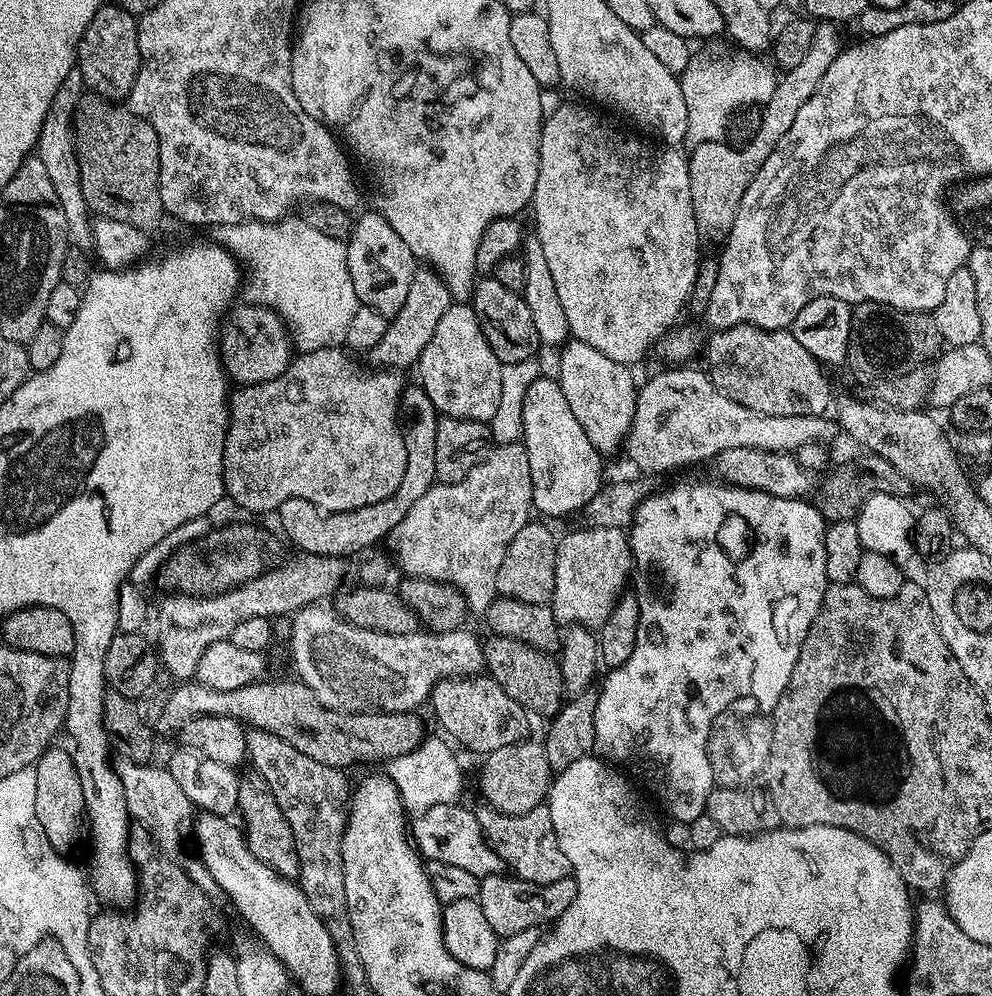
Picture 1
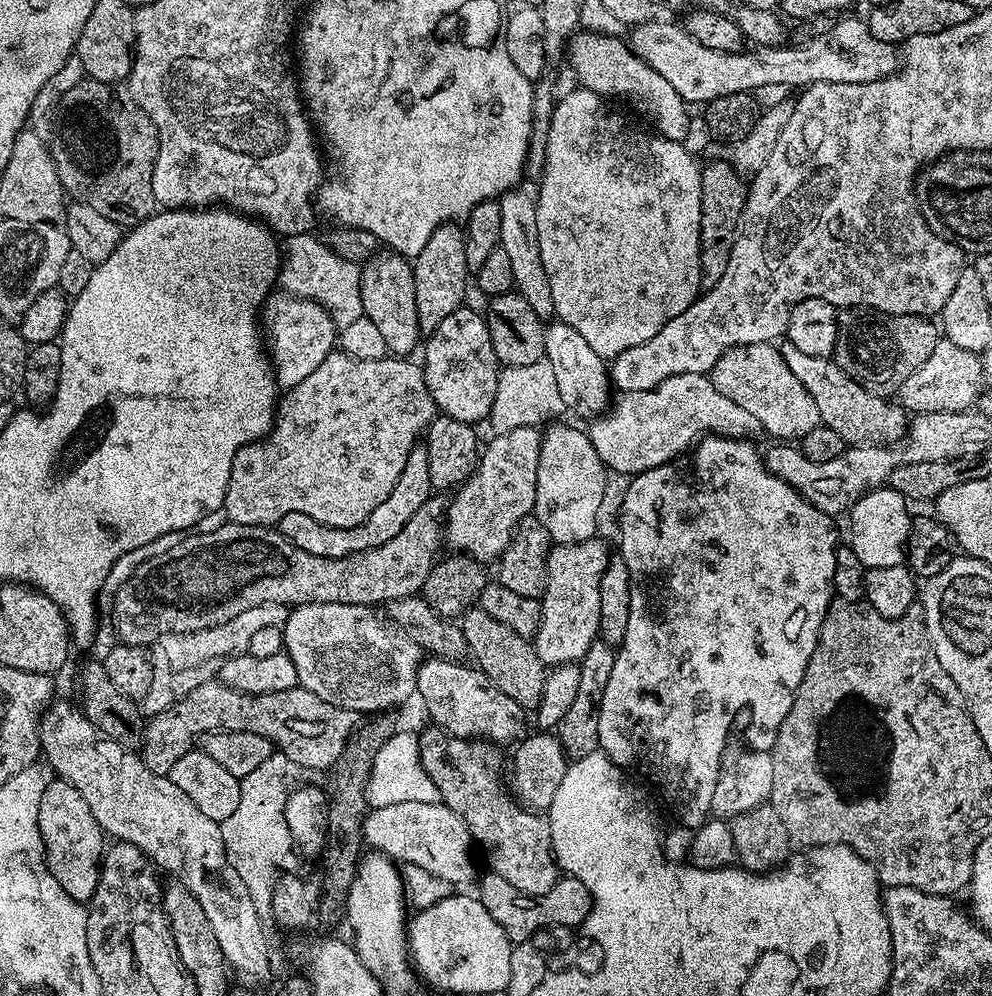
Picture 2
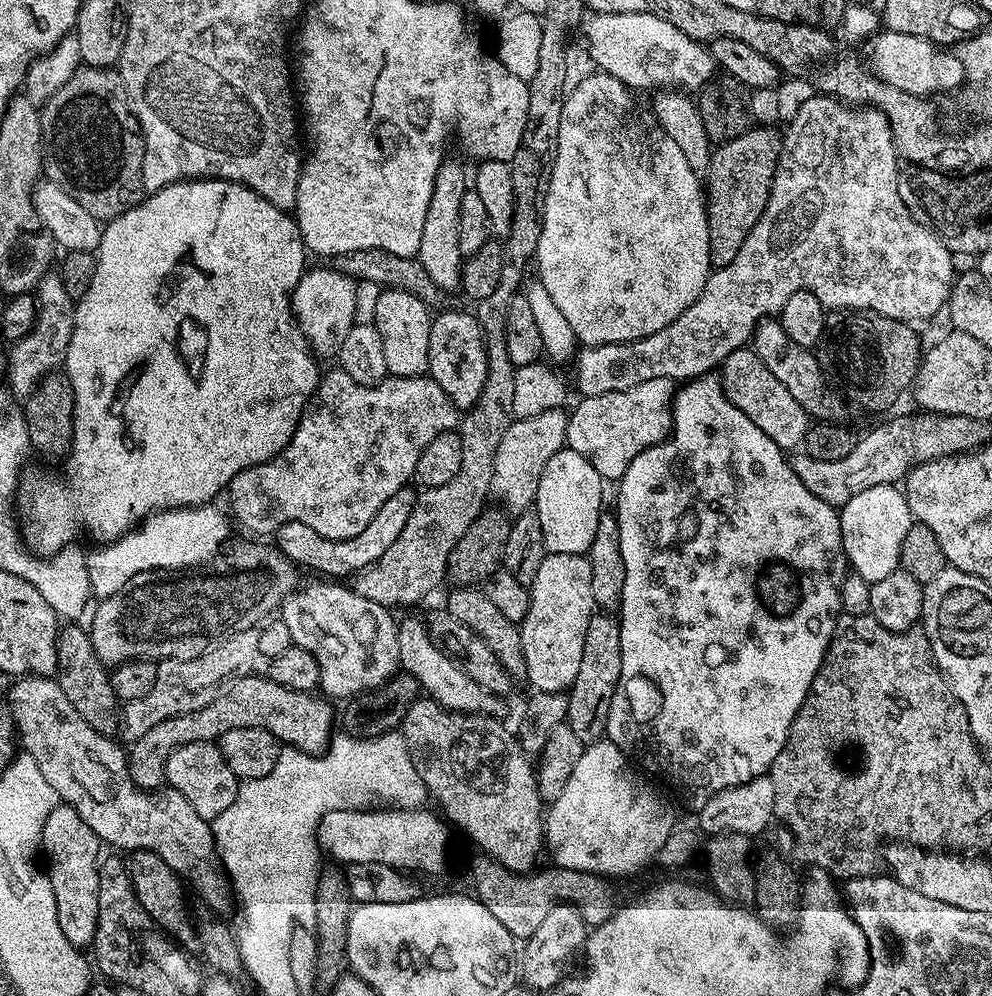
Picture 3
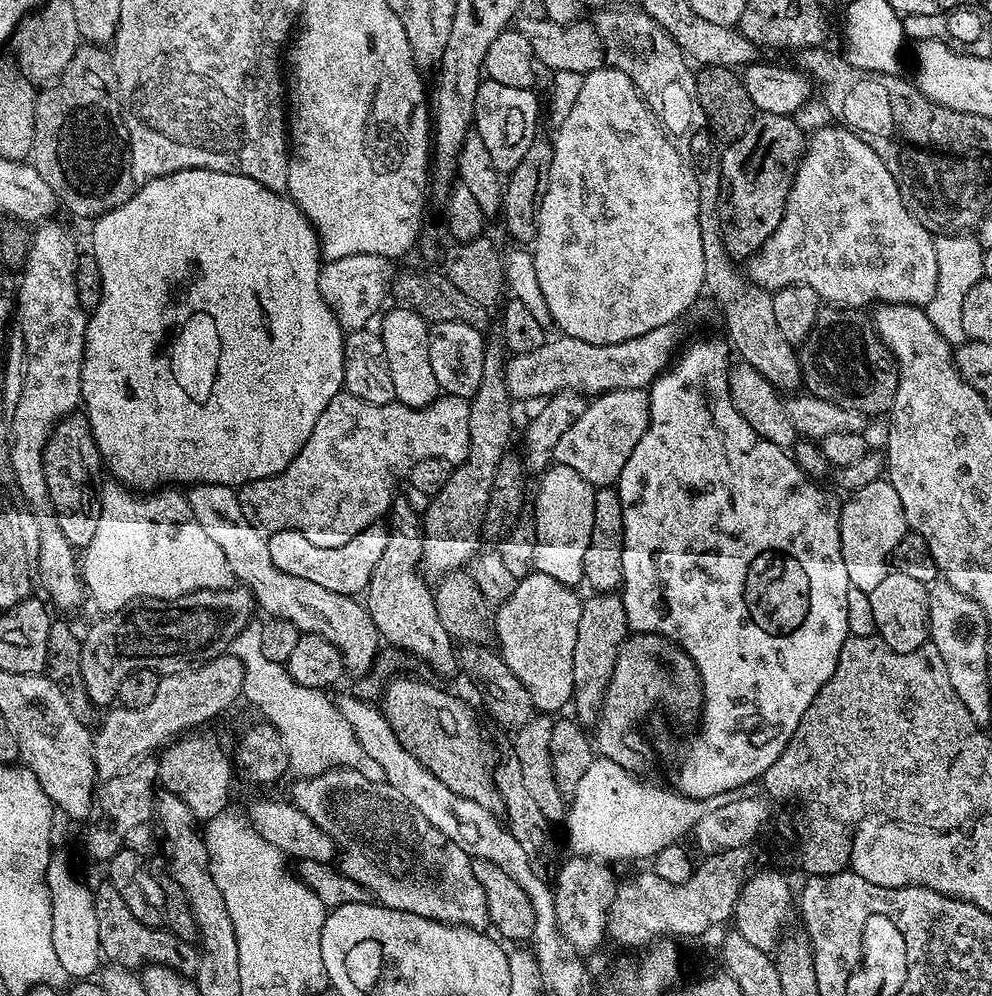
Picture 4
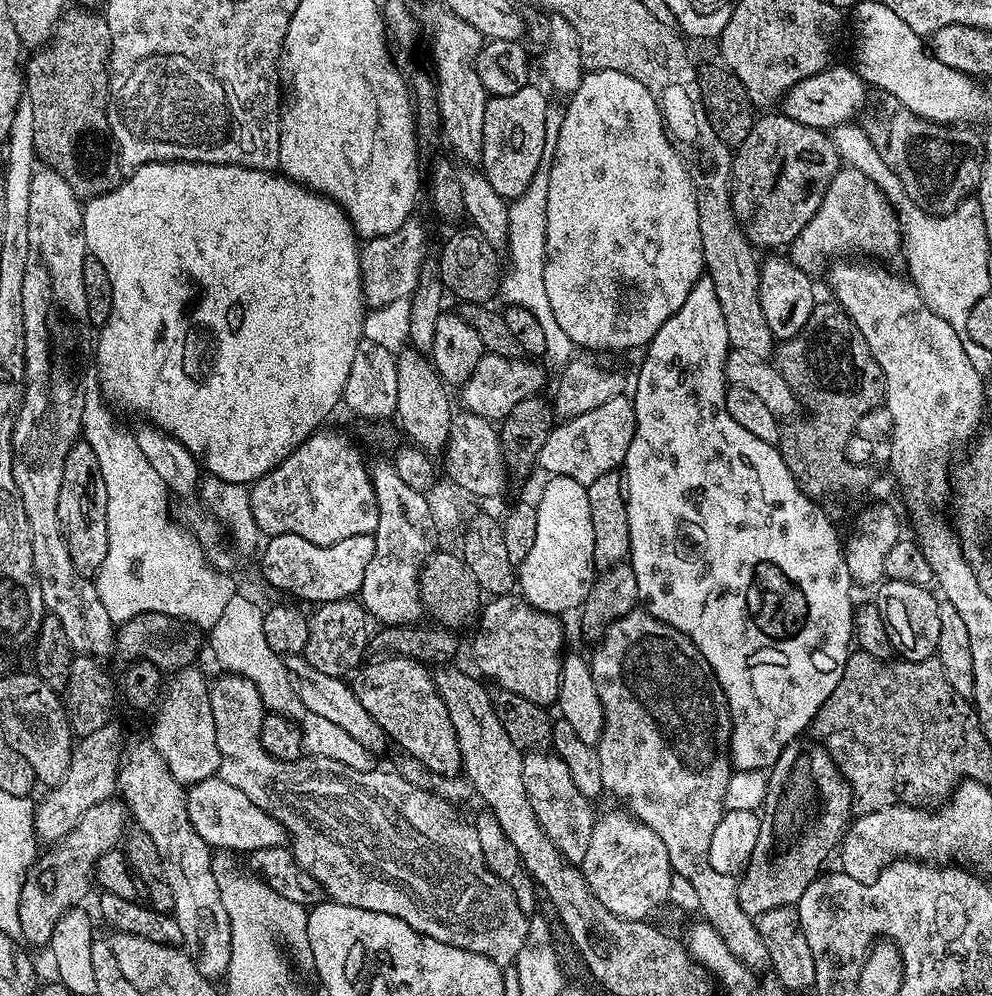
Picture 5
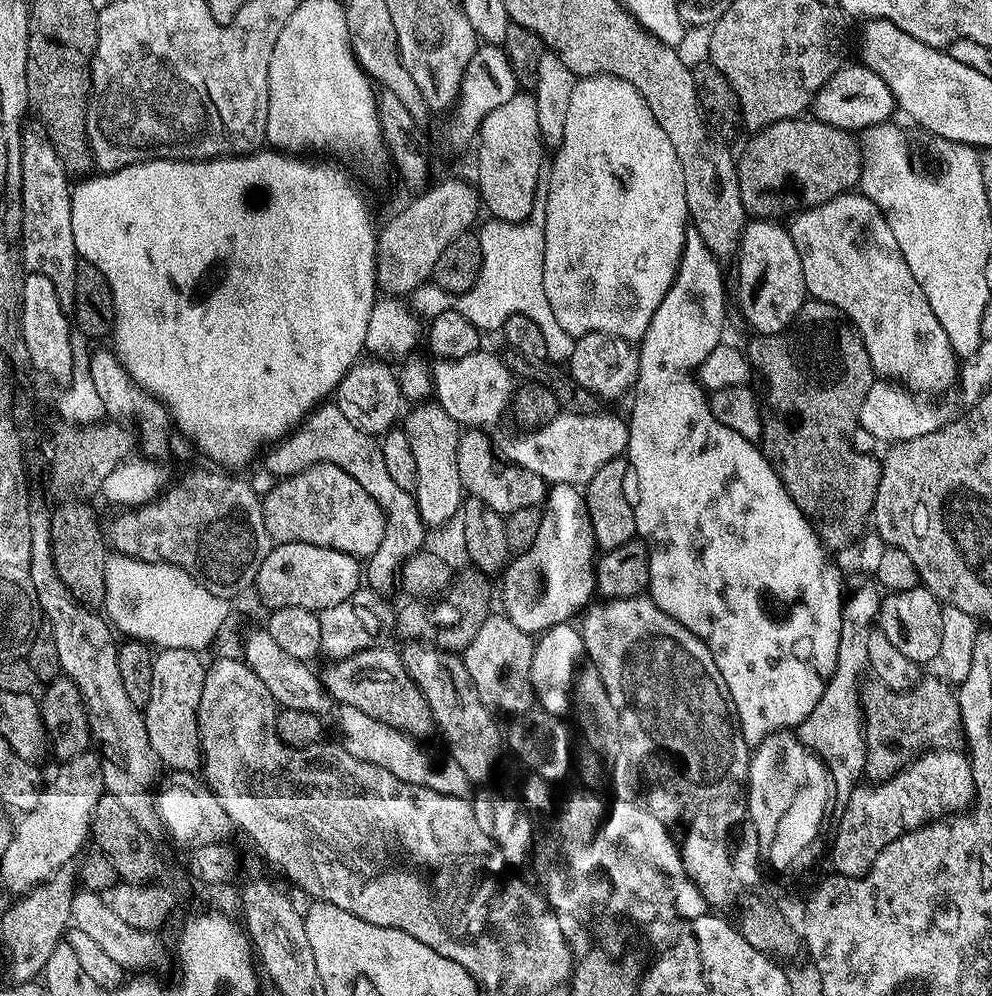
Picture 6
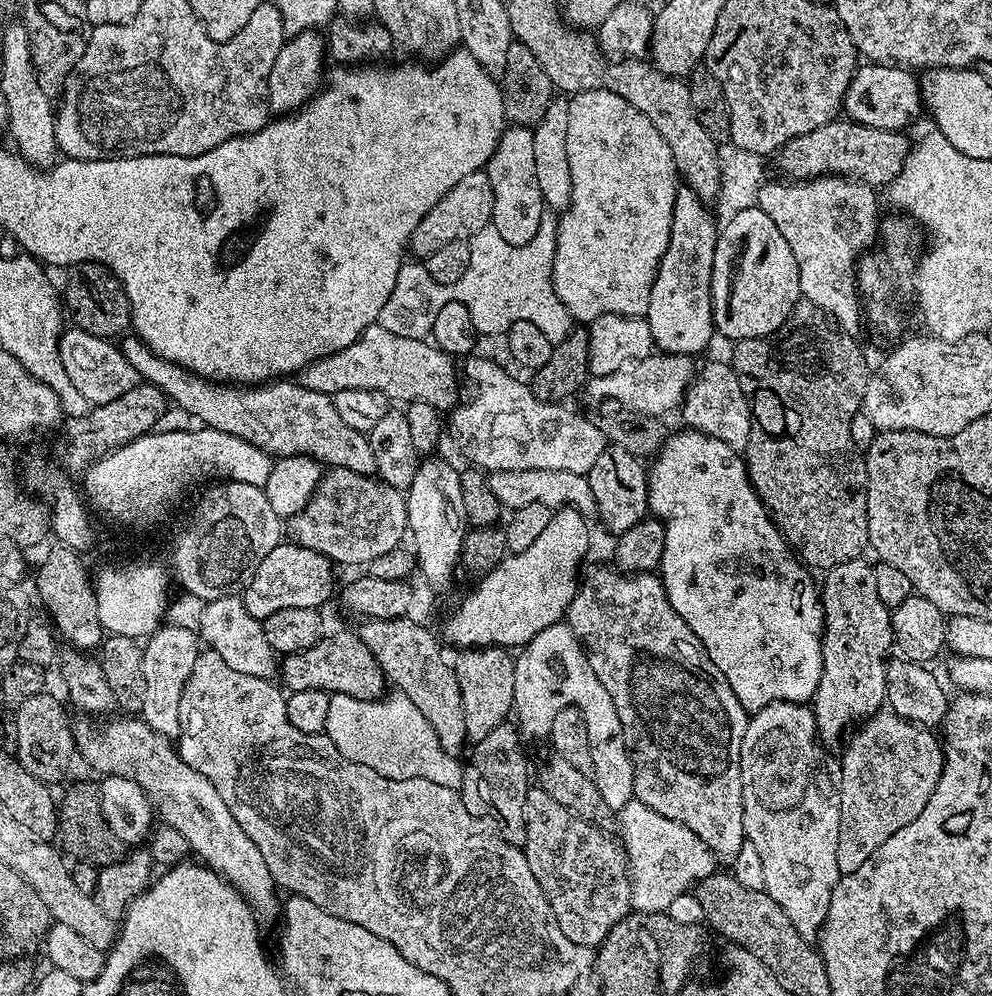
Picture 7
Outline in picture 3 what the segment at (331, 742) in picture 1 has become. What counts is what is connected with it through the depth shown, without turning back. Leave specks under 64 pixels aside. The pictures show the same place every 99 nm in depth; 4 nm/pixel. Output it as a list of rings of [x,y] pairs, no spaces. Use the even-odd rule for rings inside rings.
[[[249,674],[233,679],[223,691],[213,695],[212,701],[205,708],[166,718],[166,722],[158,722],[158,726],[146,730],[142,738],[131,741],[127,759],[133,783],[140,789],[163,789],[166,784],[166,762],[170,754],[174,754],[174,750],[191,744],[211,744],[219,741],[220,736],[226,734],[226,730],[266,730],[274,734],[274,738],[279,740],[281,745],[296,748],[299,752],[323,753],[334,735],[332,712],[328,709],[329,701],[316,694],[295,692],[286,686],[275,684],[271,678],[264,677],[263,680],[256,675]]]

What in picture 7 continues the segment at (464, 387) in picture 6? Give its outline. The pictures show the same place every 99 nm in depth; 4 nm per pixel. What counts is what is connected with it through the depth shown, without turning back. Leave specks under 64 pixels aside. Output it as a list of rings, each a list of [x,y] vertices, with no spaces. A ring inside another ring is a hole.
[[[375,323],[371,324],[353,344],[346,346],[346,350],[338,350],[326,358],[316,360],[309,368],[304,368],[298,373],[298,383],[304,388],[329,394],[334,394],[338,390],[374,390],[382,393],[392,402],[421,400],[435,408],[448,410],[453,407],[452,399],[456,396],[456,376],[458,380],[457,365],[455,368],[452,364],[455,364],[453,357],[427,339],[398,337],[384,329],[382,325]]]

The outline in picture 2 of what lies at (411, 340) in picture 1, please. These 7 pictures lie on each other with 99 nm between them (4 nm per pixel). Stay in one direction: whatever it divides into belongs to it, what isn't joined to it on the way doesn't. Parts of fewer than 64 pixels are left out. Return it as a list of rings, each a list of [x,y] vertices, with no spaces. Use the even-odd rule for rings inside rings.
[[[459,223],[440,224],[434,234],[430,234],[430,242],[422,246],[420,253],[411,261],[414,278],[414,302],[418,306],[418,322],[421,333],[431,334],[433,330],[448,317],[454,314],[464,303],[464,291],[470,288],[470,273],[466,266],[466,250],[464,249],[464,229]]]

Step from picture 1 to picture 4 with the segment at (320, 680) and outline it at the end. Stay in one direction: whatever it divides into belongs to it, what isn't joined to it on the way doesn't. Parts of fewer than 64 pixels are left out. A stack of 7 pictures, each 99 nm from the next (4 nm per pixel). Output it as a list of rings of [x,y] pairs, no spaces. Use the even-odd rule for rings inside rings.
[[[193,484],[187,489],[186,495],[190,510],[194,510],[194,518],[198,518],[206,534],[218,542],[222,554],[226,554],[233,577],[250,589],[259,611],[261,608],[268,612],[264,614],[269,617],[290,621],[301,633],[316,632],[326,638],[342,654],[345,669],[349,673],[363,674],[370,670],[382,641],[380,631],[374,626],[374,618],[370,618],[367,607],[359,599],[334,594],[334,590],[326,590],[306,578],[294,578],[294,574],[278,570],[278,566],[270,562],[268,536],[246,522],[246,514],[242,514],[240,498],[233,485]]]

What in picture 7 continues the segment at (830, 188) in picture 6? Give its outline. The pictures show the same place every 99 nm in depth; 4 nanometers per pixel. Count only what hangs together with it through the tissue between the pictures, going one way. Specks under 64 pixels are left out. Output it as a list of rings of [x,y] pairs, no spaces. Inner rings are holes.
[[[837,118],[823,128],[799,135],[783,145],[775,155],[778,168],[789,172],[791,179],[811,180],[819,176],[837,175],[858,179],[880,188],[892,183],[911,152],[911,141],[903,131],[878,130],[847,118]]]

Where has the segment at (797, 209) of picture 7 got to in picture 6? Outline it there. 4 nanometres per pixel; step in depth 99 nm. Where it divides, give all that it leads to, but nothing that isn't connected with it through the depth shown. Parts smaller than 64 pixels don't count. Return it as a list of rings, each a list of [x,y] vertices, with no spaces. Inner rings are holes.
[[[851,190],[820,205],[805,207],[794,216],[787,229],[802,262],[805,293],[811,299],[833,304],[848,318],[848,323],[859,332],[866,354],[870,354],[873,373],[920,394],[944,392],[951,384],[953,387],[958,380],[956,352],[950,346],[950,338],[946,338],[946,330],[942,330],[942,322],[938,322],[934,310],[930,310],[930,302],[926,302],[918,278],[910,274],[910,266],[906,266],[906,258],[902,258],[902,250],[898,250],[894,230],[890,230],[890,222],[886,222],[880,207],[859,191]]]

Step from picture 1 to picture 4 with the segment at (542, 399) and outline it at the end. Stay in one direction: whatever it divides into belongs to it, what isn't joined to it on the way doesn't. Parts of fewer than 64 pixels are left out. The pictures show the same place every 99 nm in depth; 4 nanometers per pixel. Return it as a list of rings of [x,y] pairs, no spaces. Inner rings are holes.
[[[553,463],[539,477],[534,515],[538,544],[534,550],[535,571],[550,574],[558,582],[576,586],[584,579],[586,546],[590,546],[590,530],[594,526],[594,494],[596,488],[578,470]]]

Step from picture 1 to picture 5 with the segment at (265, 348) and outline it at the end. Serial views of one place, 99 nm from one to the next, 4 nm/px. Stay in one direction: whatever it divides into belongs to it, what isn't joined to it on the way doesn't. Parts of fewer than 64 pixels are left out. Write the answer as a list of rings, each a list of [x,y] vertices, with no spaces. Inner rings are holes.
[[[410,218],[394,234],[374,236],[363,241],[360,248],[360,285],[364,291],[364,303],[369,309],[386,306],[398,299],[411,297],[418,284],[418,274],[428,252],[428,232]]]

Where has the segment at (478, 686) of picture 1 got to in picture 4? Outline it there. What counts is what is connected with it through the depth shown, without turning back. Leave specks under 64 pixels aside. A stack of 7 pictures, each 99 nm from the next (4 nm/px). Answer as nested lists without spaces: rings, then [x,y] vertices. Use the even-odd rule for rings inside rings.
[[[400,499],[392,501],[392,524],[388,528],[386,551],[378,566],[374,566],[374,574],[366,589],[366,607],[370,618],[374,618],[374,626],[380,631],[380,639],[385,645],[401,648],[407,655],[427,662],[433,673],[441,672],[448,676],[452,672],[452,660],[454,664],[454,637],[442,626],[433,589],[430,584],[428,588],[429,581],[420,573],[424,558],[422,516],[419,511],[412,509],[410,501]]]

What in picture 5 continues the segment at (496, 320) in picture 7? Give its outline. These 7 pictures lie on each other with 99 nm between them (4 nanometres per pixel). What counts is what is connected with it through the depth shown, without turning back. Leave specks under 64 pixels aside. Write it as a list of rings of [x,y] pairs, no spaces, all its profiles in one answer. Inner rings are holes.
[[[551,159],[538,162],[538,170],[534,170],[534,178],[530,178],[530,186],[522,190],[518,199],[508,205],[508,269],[504,268],[502,279],[498,284],[499,295],[504,295],[505,305],[526,306],[534,318],[538,318],[542,330],[546,333],[546,350],[544,356],[552,364],[563,366],[573,359],[574,345],[566,330],[558,326],[554,319],[554,310],[550,310],[550,298],[546,295],[546,278],[544,263],[546,262],[546,194],[550,194]]]

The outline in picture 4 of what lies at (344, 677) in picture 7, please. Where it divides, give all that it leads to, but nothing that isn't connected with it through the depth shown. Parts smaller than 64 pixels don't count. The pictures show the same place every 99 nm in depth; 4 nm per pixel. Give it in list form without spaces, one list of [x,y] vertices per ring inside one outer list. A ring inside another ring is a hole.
[[[397,678],[384,690],[382,711],[390,722],[398,742],[438,778],[438,782],[450,786],[462,798],[470,798],[489,806],[497,803],[494,768],[484,755],[488,748],[480,733],[476,716],[456,696],[444,688],[435,688],[424,678]],[[408,679],[408,680],[404,680]]]

